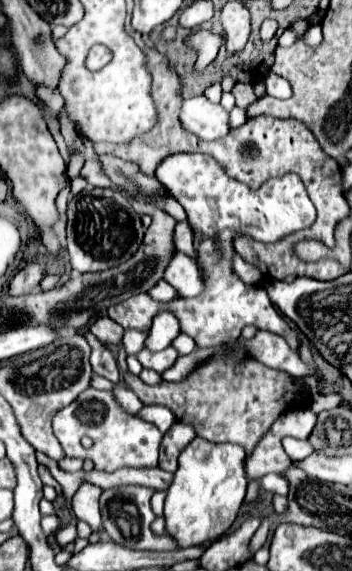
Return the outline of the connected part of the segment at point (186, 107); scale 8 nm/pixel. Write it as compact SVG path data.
M204 95L182 103L180 125L204 141L216 141L230 131L228 113L222 109L222 105L210 103Z

